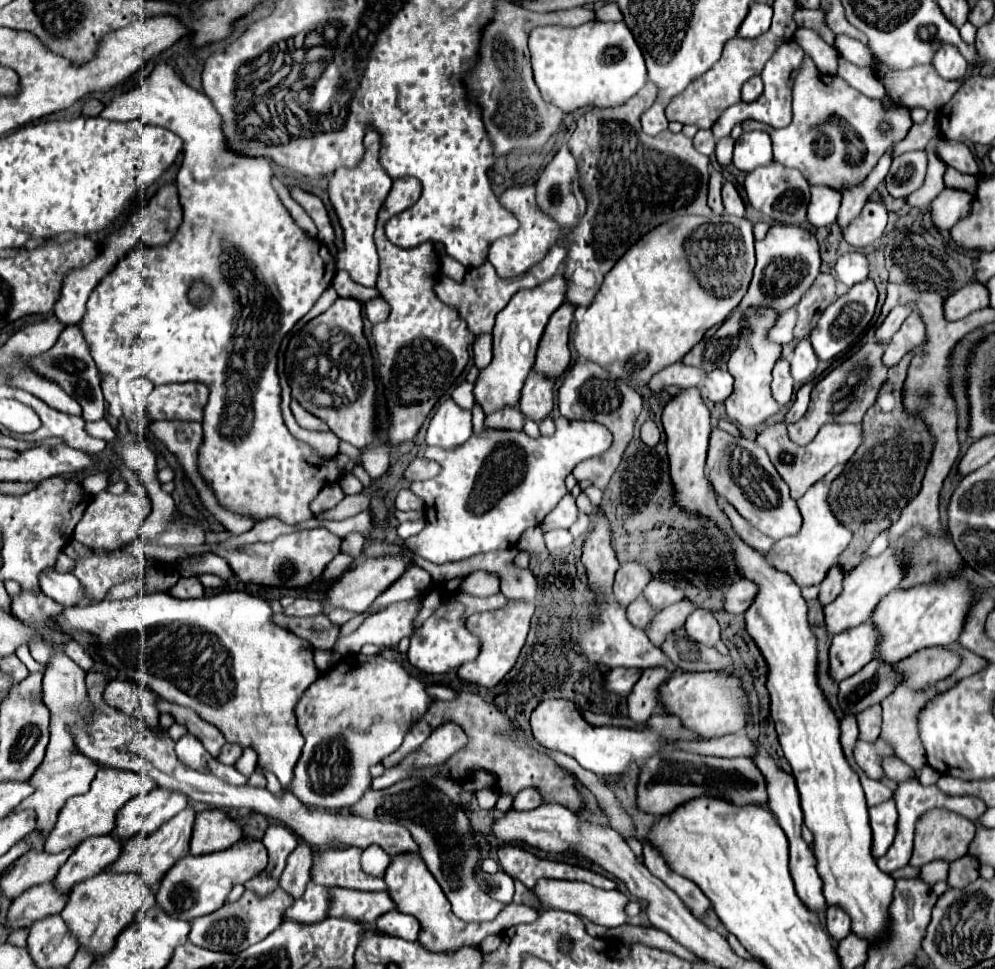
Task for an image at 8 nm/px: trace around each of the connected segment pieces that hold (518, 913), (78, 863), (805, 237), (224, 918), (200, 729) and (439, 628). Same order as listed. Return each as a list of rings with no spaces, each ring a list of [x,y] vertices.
[[[413,853],[393,857],[393,861],[385,873],[385,883],[387,883],[389,897],[393,897],[395,909],[401,913],[413,915],[421,923],[417,941],[425,949],[437,951],[437,953],[455,953],[461,947],[477,947],[481,943],[481,939],[485,939],[491,933],[501,933],[519,923],[533,923],[539,917],[539,913],[533,907],[527,907],[523,903],[509,903],[505,907],[505,911],[501,911],[497,915],[497,919],[491,923],[465,923],[465,921],[457,919],[451,911],[451,905],[449,905],[445,893],[441,891],[439,883],[431,875],[431,871],[423,863],[423,859]]]
[[[101,835],[101,837],[91,837],[83,841],[67,859],[67,863],[59,869],[57,877],[53,879],[53,885],[61,889],[61,893],[69,895],[73,891],[73,885],[79,885],[81,881],[95,877],[101,873],[107,865],[111,865],[119,853],[121,853],[123,841],[111,837],[111,835]]]
[[[773,225],[763,241],[755,241],[757,265],[753,273],[753,281],[743,299],[743,307],[747,305],[771,305],[777,311],[785,311],[801,301],[809,285],[819,275],[819,243],[815,235],[799,225]]]
[[[277,887],[273,893],[269,893],[263,899],[257,897],[251,891],[245,891],[243,897],[237,903],[225,905],[225,907],[217,909],[217,913],[209,913],[205,917],[197,917],[193,921],[193,925],[191,925],[189,941],[193,945],[205,947],[209,951],[241,953],[249,945],[263,941],[273,929],[277,929],[279,923],[283,921],[283,913],[285,913],[285,909],[289,905],[293,905],[293,897],[289,893],[285,893],[281,887]]]
[[[157,697],[155,705],[157,705],[159,713],[169,713],[177,723],[185,725],[189,729],[189,733],[195,735],[203,743],[203,747],[211,755],[217,757],[219,749],[225,745],[225,737],[221,735],[221,731],[215,725],[203,721],[197,713],[193,713],[193,709],[187,709],[187,707],[181,707],[181,705],[173,705],[173,703],[165,701],[165,699]]]
[[[445,601],[425,623],[421,629],[417,629],[411,637],[411,647],[409,647],[409,663],[417,667],[423,673],[447,673],[455,667],[461,667],[463,663],[469,663],[477,659],[479,653],[479,641],[469,633],[465,627],[465,621],[461,621],[461,609],[459,601]]]

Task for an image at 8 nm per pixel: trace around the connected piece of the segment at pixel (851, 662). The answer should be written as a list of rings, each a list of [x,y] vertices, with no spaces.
[[[863,623],[851,631],[835,635],[829,647],[829,675],[835,681],[851,677],[875,657],[877,643],[879,633],[871,623]]]

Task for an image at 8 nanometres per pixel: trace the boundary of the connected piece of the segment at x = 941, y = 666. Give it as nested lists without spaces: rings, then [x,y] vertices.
[[[936,646],[932,650],[934,653],[919,649],[919,653],[893,665],[893,671],[903,675],[903,685],[911,689],[927,689],[931,683],[953,675],[961,665],[961,657],[948,648]]]

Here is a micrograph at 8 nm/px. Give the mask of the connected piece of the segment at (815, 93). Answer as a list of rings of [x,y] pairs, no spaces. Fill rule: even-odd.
[[[805,57],[803,71],[793,87],[793,121],[783,129],[745,121],[743,131],[767,131],[773,141],[773,157],[779,163],[799,169],[809,185],[827,185],[839,191],[861,183],[879,157],[907,135],[911,125],[909,109],[903,105],[893,103],[893,109],[885,109],[881,101],[865,97],[845,79],[819,73],[811,57]],[[883,121],[891,123],[893,129],[889,133],[879,133],[877,127]]]

